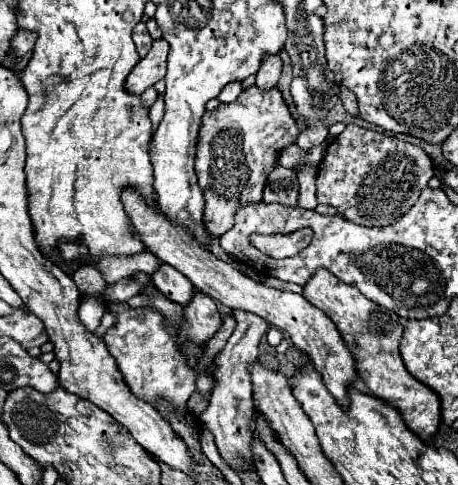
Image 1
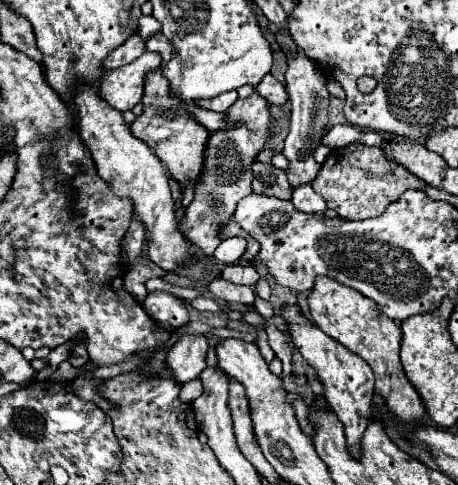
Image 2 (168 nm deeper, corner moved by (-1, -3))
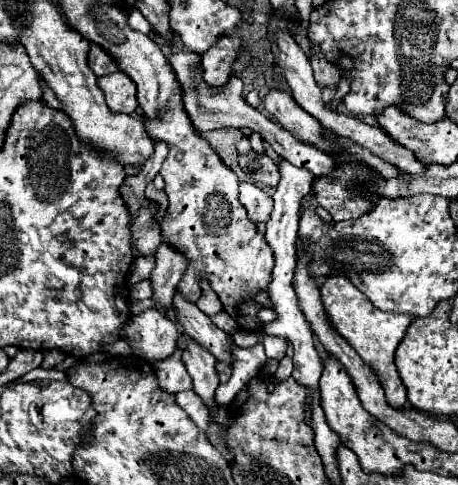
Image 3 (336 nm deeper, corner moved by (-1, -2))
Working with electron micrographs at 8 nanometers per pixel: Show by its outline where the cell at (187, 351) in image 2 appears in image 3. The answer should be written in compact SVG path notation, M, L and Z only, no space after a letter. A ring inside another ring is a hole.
M177 349L169 359L163 359L155 365L159 387L163 387L163 391L171 395L191 389L191 377L187 375L187 369L183 367L179 355L181 355L181 349Z

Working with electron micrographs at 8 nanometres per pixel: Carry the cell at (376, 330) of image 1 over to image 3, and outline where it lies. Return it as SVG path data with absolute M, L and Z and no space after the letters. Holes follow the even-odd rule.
M333 275L323 283L321 299L323 299L323 305L329 313L333 327L337 329L337 333L341 333L349 341L349 345L359 353L359 357L377 373L377 377L385 389L387 403L393 409L403 407L407 403L407 395L405 395L407 391L395 369L393 355L395 355L395 349L401 343L409 323L413 321L413 317L407 313L383 313L343 275Z

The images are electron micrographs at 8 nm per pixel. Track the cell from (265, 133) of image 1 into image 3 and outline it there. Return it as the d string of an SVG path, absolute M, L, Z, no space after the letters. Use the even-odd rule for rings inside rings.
M161 243L155 255L155 269L149 275L155 309L165 311L171 307L171 299L177 291L177 283L183 277L185 267L187 259L183 259L183 255L179 255L179 251L173 247L167 247L167 243Z

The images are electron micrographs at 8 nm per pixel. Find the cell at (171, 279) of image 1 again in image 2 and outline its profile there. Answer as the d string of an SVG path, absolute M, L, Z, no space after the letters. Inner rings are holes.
M149 292L149 296L143 302L143 308L147 308L149 316L155 316L163 328L181 328L189 322L185 300L179 296L173 296L169 292Z

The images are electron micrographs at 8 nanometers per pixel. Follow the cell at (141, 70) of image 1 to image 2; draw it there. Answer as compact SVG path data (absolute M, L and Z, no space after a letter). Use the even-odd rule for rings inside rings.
M145 52L129 66L107 72L103 78L103 100L119 112L131 110L141 102L147 74L159 70L163 58L159 52Z

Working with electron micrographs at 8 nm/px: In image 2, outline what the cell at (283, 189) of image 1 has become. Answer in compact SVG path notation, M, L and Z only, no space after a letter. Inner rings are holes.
M257 162L253 168L253 192L261 196L273 196L279 200L291 200L291 184L287 180L287 174L279 168L273 168L273 164Z

